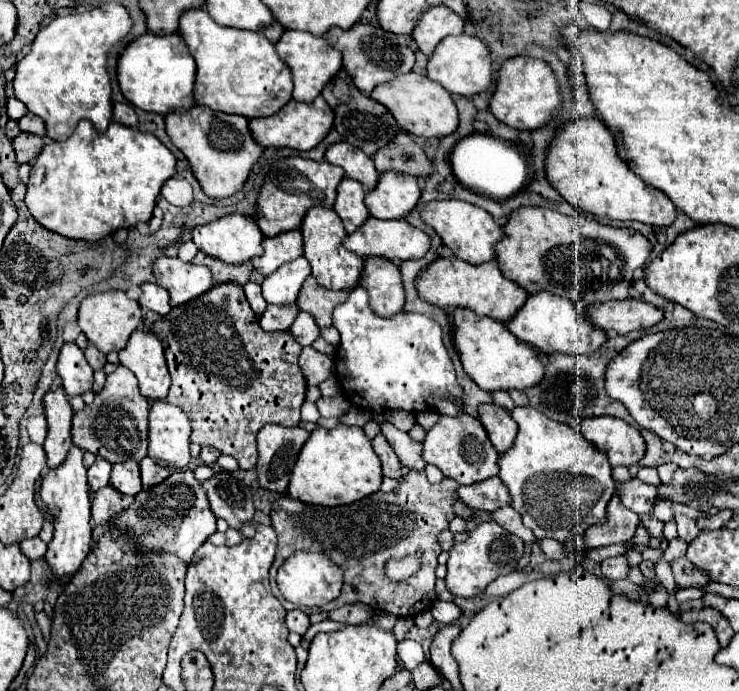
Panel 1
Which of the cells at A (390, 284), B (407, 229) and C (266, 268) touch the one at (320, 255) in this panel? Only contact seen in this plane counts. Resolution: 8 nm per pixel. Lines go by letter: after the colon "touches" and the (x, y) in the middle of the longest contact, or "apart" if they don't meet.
A: touches (363, 271)
B: touches (349, 250)
C: touches (304, 241)

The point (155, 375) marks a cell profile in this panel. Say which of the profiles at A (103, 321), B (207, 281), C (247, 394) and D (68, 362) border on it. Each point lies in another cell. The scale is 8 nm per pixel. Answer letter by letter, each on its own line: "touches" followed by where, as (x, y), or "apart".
A: touches (130, 337)
B: apart
C: touches (165, 360)
D: apart

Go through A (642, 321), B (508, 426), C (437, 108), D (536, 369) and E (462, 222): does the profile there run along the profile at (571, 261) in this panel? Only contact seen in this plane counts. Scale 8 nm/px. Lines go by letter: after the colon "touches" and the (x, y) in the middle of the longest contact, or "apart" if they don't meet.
A: touches (607, 300)
B: apart
C: apart
D: apart
E: touches (498, 241)

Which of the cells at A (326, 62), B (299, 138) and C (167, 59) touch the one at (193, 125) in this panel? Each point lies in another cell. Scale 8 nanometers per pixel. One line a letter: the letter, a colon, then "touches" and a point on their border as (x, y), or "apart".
A: apart
B: touches (253, 136)
C: touches (179, 112)

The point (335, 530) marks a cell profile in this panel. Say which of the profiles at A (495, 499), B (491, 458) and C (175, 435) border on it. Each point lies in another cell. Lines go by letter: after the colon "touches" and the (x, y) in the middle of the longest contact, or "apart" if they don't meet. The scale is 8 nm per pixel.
A: touches (456, 491)
B: touches (452, 479)
C: apart

